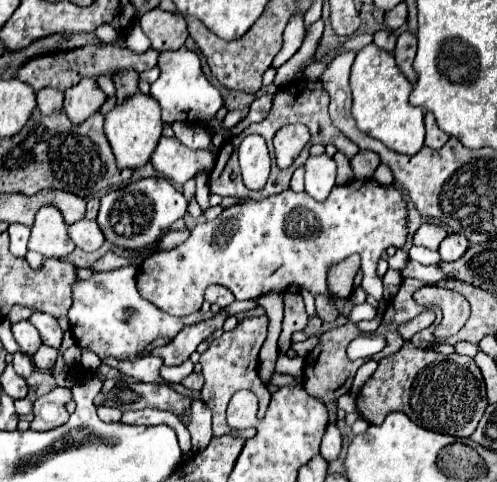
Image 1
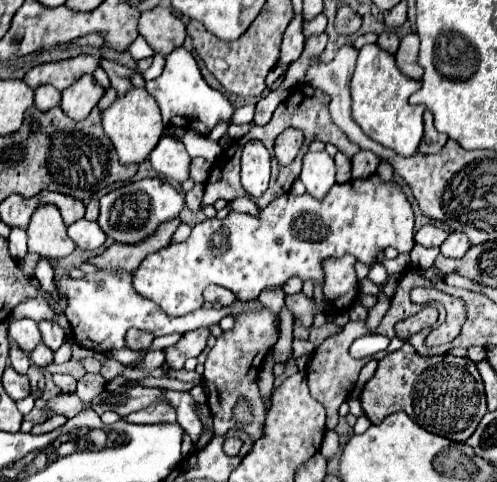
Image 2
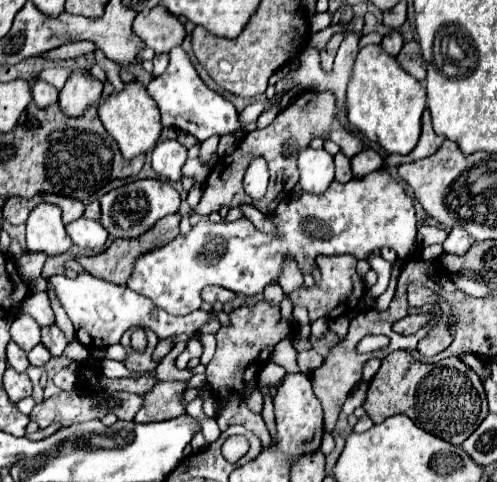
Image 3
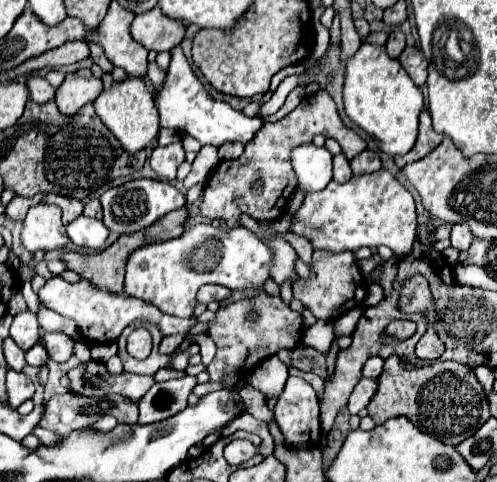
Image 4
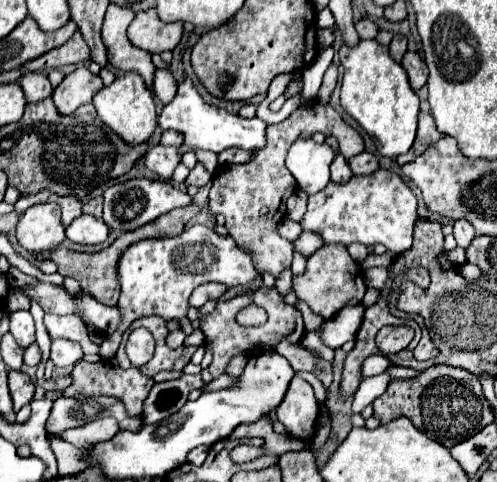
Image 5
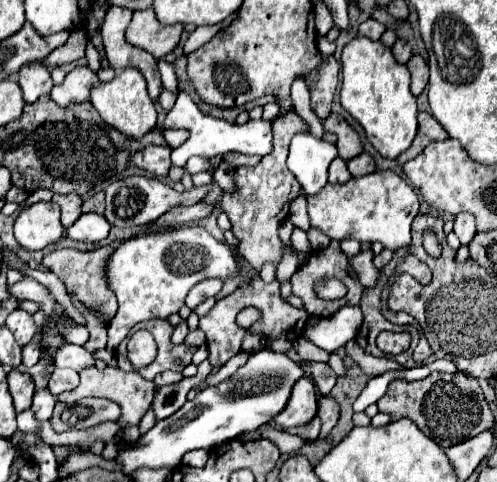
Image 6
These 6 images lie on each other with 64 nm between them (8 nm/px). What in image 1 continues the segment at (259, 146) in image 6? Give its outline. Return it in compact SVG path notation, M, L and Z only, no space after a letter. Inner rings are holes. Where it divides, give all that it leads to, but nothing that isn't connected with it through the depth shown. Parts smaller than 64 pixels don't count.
M178 48L178 50L168 50L160 54L160 78L150 84L150 96L158 100L162 108L162 120L168 124L182 122L194 126L198 120L200 122L210 122L216 112L224 106L222 94L206 80L200 68L200 58L196 52L190 52L188 48Z

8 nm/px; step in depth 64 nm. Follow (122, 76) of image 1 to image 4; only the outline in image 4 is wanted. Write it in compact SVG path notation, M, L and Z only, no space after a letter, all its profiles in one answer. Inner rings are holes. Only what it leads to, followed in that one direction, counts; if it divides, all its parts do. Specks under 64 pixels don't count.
M88 40L88 46L90 46L90 58L94 60L94 64L98 64L104 72L112 72L112 64L110 64L110 60L104 56L104 50L96 44L96 42L90 42Z

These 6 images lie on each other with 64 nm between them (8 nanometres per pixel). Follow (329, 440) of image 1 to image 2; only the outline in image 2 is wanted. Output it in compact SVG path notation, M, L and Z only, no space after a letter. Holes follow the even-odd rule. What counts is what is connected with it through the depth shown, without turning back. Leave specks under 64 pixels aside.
M328 430L324 434L324 440L322 440L322 448L320 448L320 454L324 458L332 458L338 450L338 434L334 430Z

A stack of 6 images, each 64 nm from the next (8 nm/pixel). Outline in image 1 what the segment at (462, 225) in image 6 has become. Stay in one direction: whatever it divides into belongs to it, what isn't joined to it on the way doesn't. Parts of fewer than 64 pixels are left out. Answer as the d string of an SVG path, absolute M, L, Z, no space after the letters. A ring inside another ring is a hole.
M456 232L456 234L450 234L450 236L446 236L446 238L442 240L438 252L440 252L442 260L450 262L450 260L458 260L458 258L468 250L468 246L470 246L470 244L468 244L466 236L464 236L462 232Z

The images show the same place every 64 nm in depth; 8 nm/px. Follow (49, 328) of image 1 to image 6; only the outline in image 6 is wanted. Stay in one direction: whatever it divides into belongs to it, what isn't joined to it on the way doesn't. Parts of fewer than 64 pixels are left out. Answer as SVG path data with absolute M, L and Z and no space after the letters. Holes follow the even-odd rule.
M64 344L62 348L56 350L54 358L56 358L58 368L72 368L76 372L96 364L96 356L90 354L86 348L76 346L76 344Z

